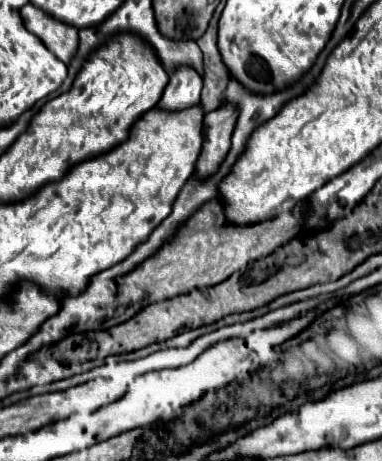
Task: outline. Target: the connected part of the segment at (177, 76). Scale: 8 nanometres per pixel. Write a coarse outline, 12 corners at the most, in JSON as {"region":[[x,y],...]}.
{"region":[[191,67],[177,69],[157,109],[199,105],[203,79]]}

